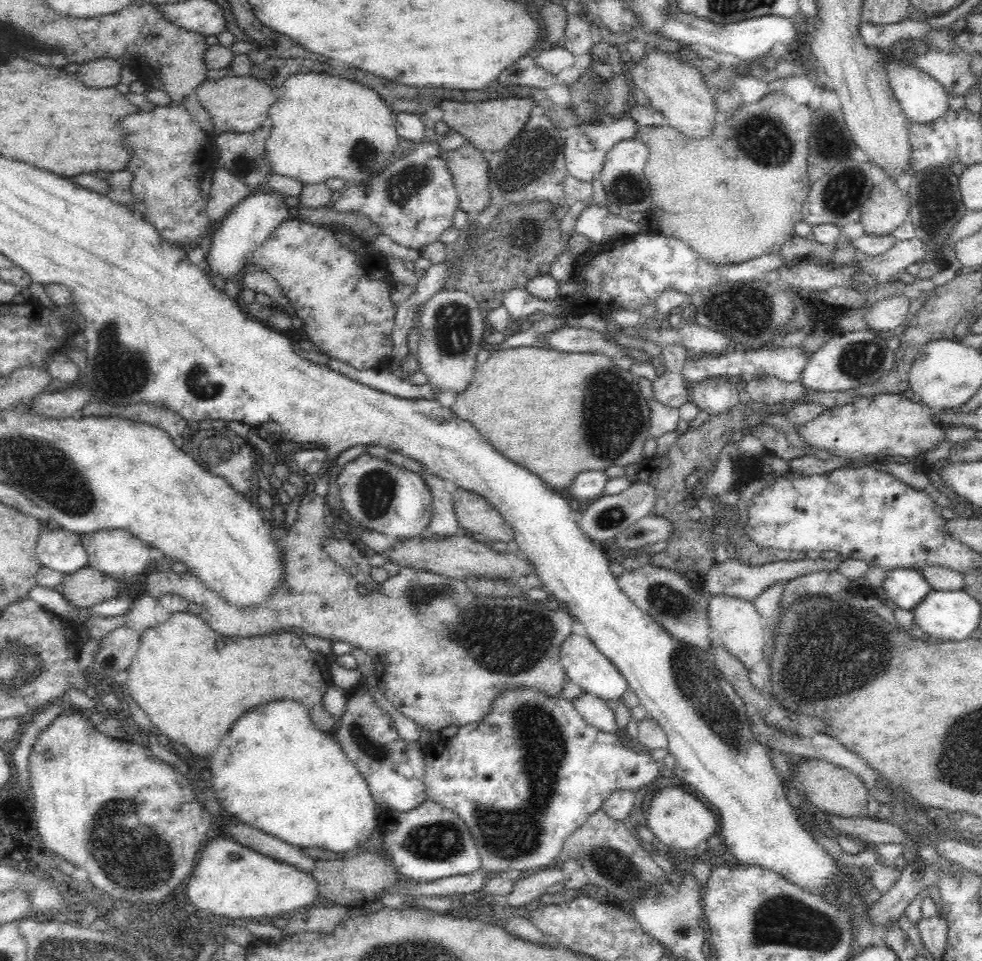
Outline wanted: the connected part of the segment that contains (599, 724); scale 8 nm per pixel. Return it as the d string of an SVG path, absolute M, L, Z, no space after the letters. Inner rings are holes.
M582 693L571 701L574 708L590 726L604 732L614 733L616 730L615 711L606 701L588 693Z

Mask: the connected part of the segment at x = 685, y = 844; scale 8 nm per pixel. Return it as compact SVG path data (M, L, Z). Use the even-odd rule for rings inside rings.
M678 782L657 792L649 808L647 828L654 833L655 844L662 843L665 847L678 850L702 847L707 838L718 828L716 816L706 804L684 791Z

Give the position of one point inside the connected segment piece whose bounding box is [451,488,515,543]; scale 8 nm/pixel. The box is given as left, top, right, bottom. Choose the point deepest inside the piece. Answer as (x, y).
(475, 514)

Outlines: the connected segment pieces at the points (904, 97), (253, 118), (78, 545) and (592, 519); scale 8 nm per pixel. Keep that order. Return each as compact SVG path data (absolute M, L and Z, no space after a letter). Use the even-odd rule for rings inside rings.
M890 60L885 64L886 74L889 78L895 97L898 99L908 122L927 125L940 120L948 110L948 93L945 88L926 72L910 65L905 60Z
M225 76L205 80L196 87L200 104L210 113L219 132L249 133L267 123L267 109L283 96L284 87L273 87L250 76Z
M62 528L42 530L35 553L42 567L66 575L86 567L88 563L87 552L79 536Z
M634 481L628 488L613 495L600 495L594 499L594 502L576 514L576 524L580 531L584 533L591 541L604 544L614 539L622 530L628 529L628 526L634 524L649 516L653 512L653 503L656 500L655 486L649 482Z

